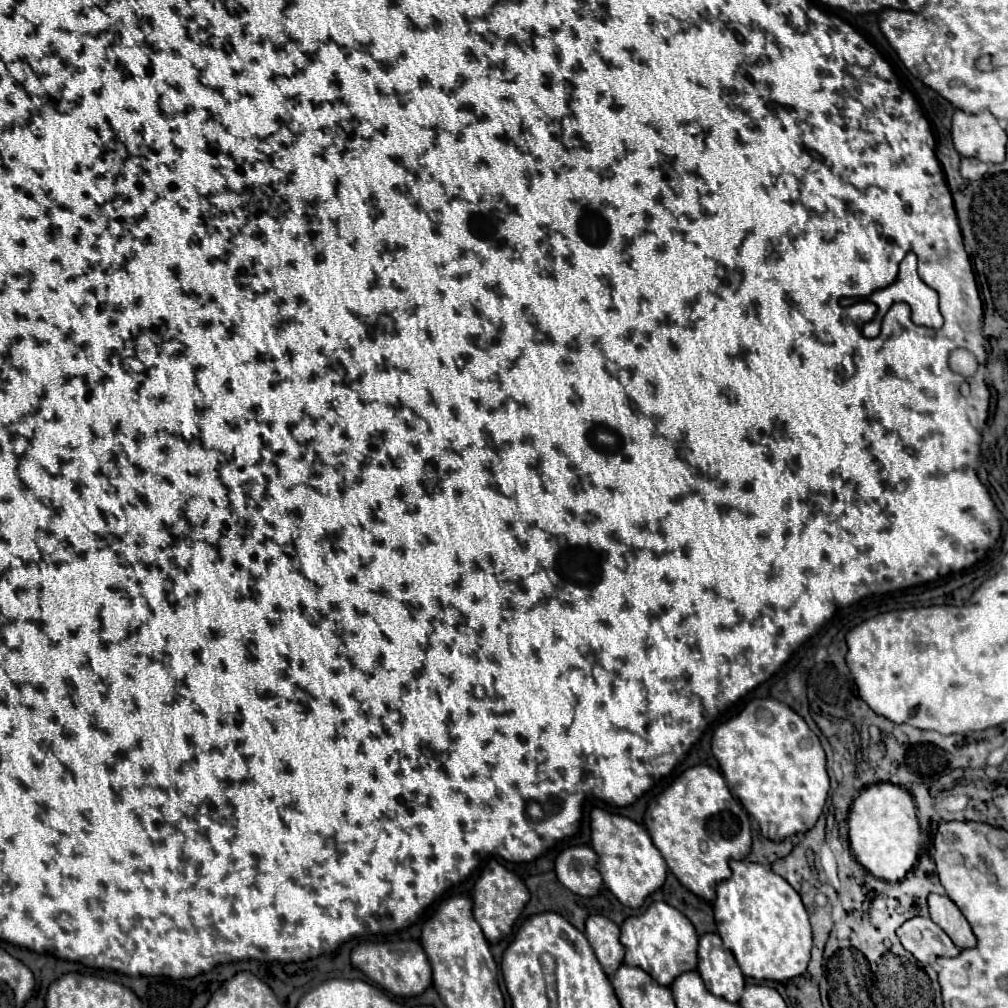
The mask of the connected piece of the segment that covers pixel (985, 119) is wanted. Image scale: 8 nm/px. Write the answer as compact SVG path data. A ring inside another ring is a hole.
M956 110L952 118L952 140L962 156L976 156L982 162L1004 162L1006 158L1006 132L990 110L980 114Z

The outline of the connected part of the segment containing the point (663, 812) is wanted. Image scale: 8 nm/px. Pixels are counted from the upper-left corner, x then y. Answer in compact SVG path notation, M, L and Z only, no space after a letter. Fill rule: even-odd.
M706 764L684 770L664 792L650 800L644 826L674 876L706 902L714 902L718 882L730 878L728 860L742 860L750 852L748 812L730 794L724 776Z

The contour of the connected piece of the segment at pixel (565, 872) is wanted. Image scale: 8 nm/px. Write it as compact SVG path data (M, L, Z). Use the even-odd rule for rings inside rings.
M570 846L562 850L554 862L558 880L580 896L594 896L602 886L602 876L594 868L598 856L590 846Z

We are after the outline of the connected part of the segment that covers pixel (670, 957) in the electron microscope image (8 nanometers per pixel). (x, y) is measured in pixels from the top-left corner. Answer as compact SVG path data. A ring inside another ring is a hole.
M652 902L644 914L630 916L622 924L620 942L626 950L626 964L646 970L658 984L670 986L678 974L696 970L698 934L692 922L666 902Z

